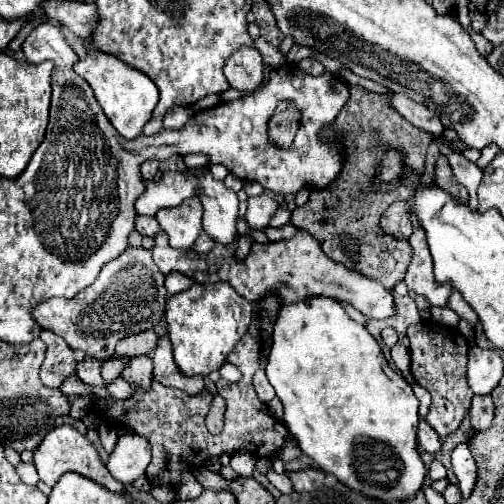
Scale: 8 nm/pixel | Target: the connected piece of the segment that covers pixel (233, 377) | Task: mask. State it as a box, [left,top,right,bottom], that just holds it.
[220,362,242,382]

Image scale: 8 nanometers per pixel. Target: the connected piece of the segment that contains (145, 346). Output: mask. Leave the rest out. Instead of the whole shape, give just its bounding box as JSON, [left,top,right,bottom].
[116,330,158,358]

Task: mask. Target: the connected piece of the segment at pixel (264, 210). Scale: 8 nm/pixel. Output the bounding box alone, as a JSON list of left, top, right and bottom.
[246,194,280,230]

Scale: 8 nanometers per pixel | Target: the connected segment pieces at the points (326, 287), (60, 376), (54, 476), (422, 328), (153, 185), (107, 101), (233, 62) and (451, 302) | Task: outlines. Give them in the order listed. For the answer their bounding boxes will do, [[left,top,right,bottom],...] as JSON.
[[152,230,396,320],[40,330,76,388],[34,424,124,492],[408,322,474,440],[136,172,198,216],[74,50,158,140],[224,46,264,92],[448,288,478,326]]

